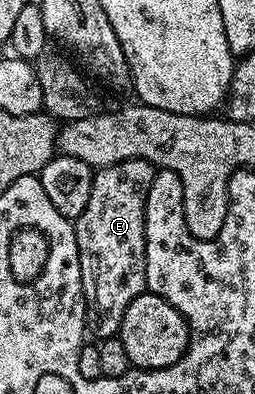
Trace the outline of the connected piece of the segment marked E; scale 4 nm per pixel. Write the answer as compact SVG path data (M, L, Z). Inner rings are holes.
M134 158L95 170L85 212L74 219L81 260L81 288L87 305L86 333L102 340L118 335L125 308L147 290L145 276L145 204L156 167Z

